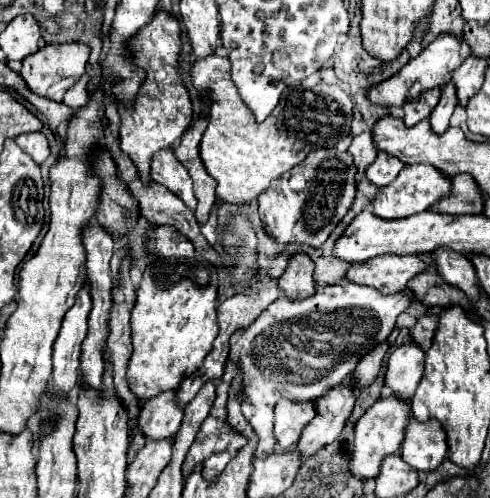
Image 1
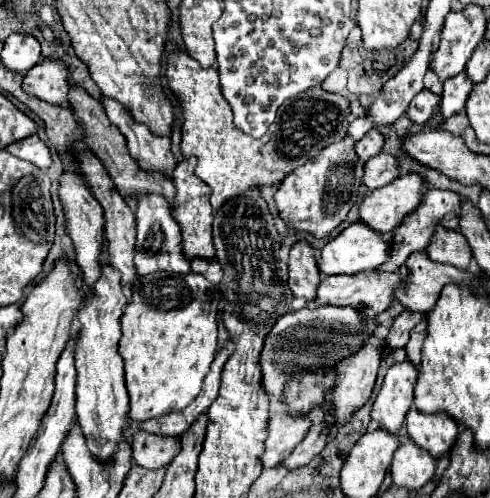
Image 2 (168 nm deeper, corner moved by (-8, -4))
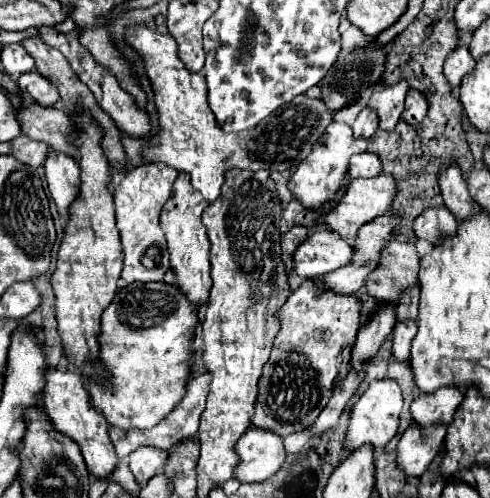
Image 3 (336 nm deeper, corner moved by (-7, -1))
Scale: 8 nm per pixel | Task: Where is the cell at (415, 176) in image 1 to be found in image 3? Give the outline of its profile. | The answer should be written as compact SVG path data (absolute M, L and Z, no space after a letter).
M377 175L373 179L353 179L347 193L341 197L337 207L325 215L323 223L351 243L355 241L355 235L363 223L369 223L371 219L377 219L379 215L385 215L391 209L395 195L397 195L397 183L395 179L391 179L391 175Z

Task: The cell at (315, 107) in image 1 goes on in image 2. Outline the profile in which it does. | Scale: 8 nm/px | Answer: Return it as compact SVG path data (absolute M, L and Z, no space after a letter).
M176 50L168 56L166 78L182 106L184 122L180 152L184 158L198 158L194 174L212 188L210 204L214 210L252 186L282 182L288 172L316 158L324 146L338 142L348 134L348 100L338 94L328 94L320 86L284 102L280 106L280 116L276 116L268 132L256 140L248 134L240 134L240 130L232 126L232 108L220 94L220 82L214 68L200 68L194 58Z

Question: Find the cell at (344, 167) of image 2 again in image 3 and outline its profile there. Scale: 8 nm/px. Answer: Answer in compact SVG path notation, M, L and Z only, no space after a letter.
M363 109L359 113L359 117L353 123L353 131L349 125L343 123L331 123L327 127L327 131L321 135L321 139L315 143L313 151L307 155L307 159L303 159L299 163L299 167L295 169L295 173L289 179L289 191L301 201L301 205L307 211L317 211L323 205L331 203L331 199L339 199L345 187L345 177L347 177L347 163L351 159L351 155L355 153L363 153L367 151L367 141L363 139L371 139L379 129L379 119L371 109Z

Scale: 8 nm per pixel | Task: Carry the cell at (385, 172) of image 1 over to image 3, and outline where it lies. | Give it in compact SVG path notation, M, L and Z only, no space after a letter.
M365 151L365 153L361 153L361 155L353 155L351 157L351 163L349 163L349 175L353 177L353 179L357 179L357 177L375 177L375 175L379 175L383 171L383 167L381 167L381 163L379 163L379 155L375 155L375 153L369 153L369 151Z

